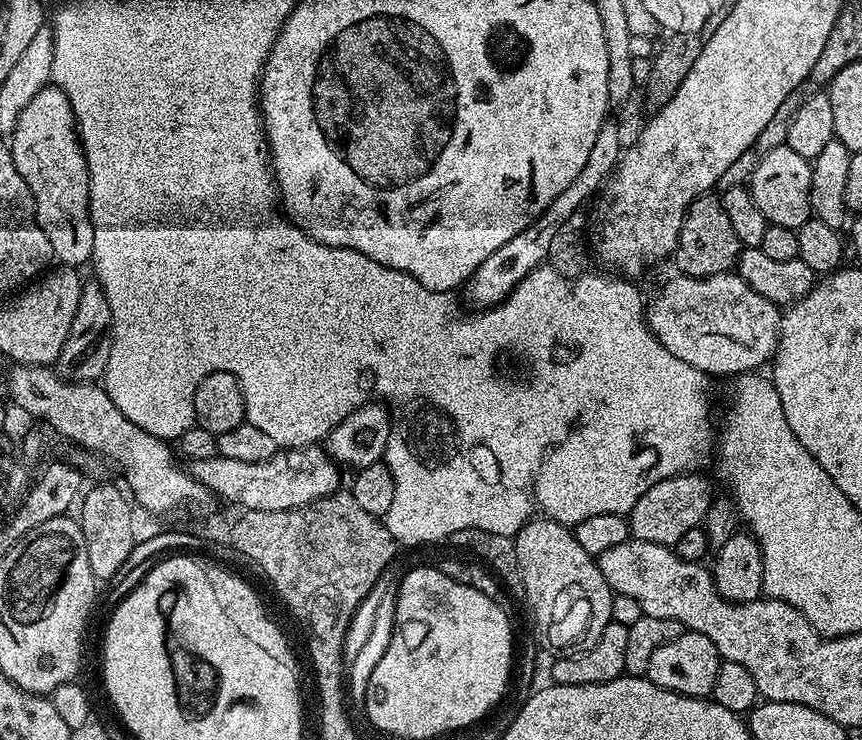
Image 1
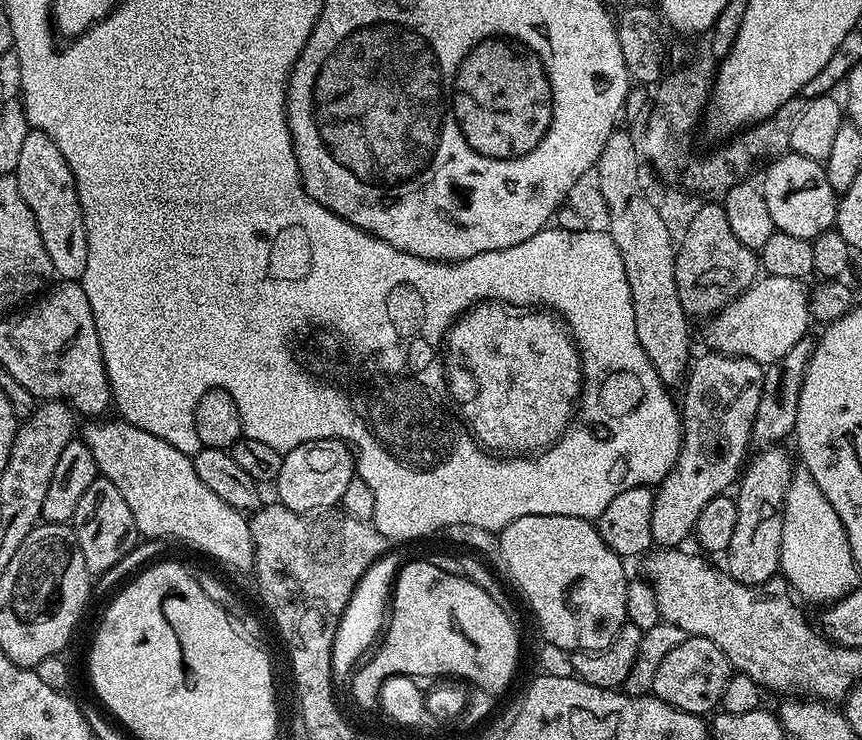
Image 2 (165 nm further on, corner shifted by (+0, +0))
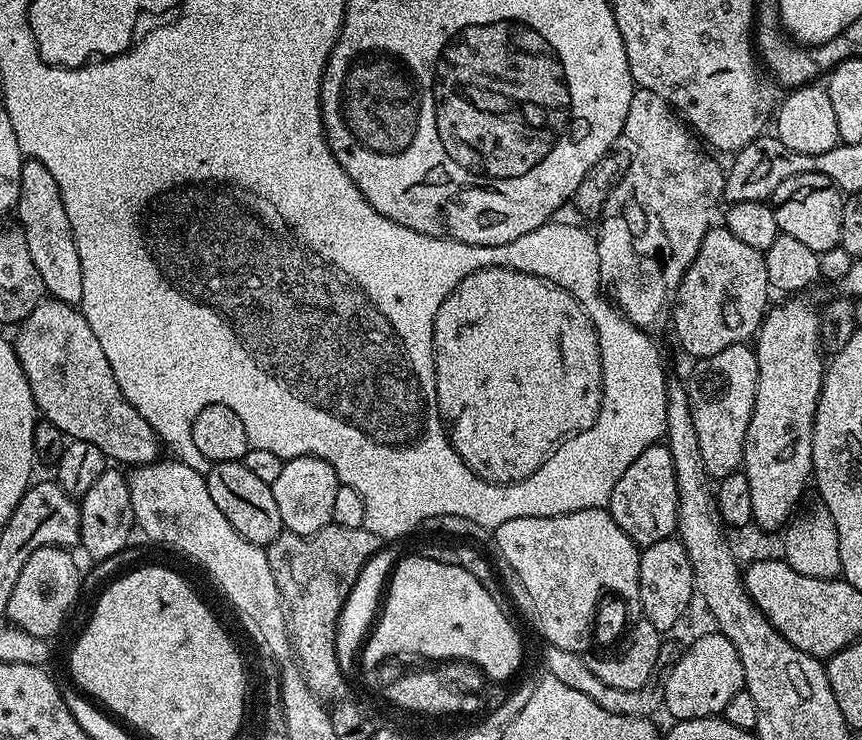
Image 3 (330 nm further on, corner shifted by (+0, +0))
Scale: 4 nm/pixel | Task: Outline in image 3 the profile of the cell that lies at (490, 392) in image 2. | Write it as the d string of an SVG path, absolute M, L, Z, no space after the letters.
M483 268L458 282L458 286L442 302L432 327L432 352L436 356L436 405L440 419L452 441L454 450L466 462L468 469L478 478L491 484L516 484L519 480L530 478L541 464L557 452L571 436L585 432L600 413L602 402L602 362L596 331L583 304L565 290L561 284L550 282L529 272L519 272L513 268Z

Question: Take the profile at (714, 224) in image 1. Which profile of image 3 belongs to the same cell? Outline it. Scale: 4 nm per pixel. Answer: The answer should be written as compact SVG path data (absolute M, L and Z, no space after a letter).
M709 227L670 305L670 320L672 316L681 350L691 358L699 358L751 341L759 333L770 307L768 295L764 253L734 238L728 228Z

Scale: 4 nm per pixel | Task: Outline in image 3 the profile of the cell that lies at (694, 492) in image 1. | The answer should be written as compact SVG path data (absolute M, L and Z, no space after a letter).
M747 343L726 346L713 356L702 356L695 361L692 377L686 380L688 401L702 446L702 462L706 462L709 477L719 478L737 471L744 463L746 430L754 410L758 386L758 362L755 351Z

